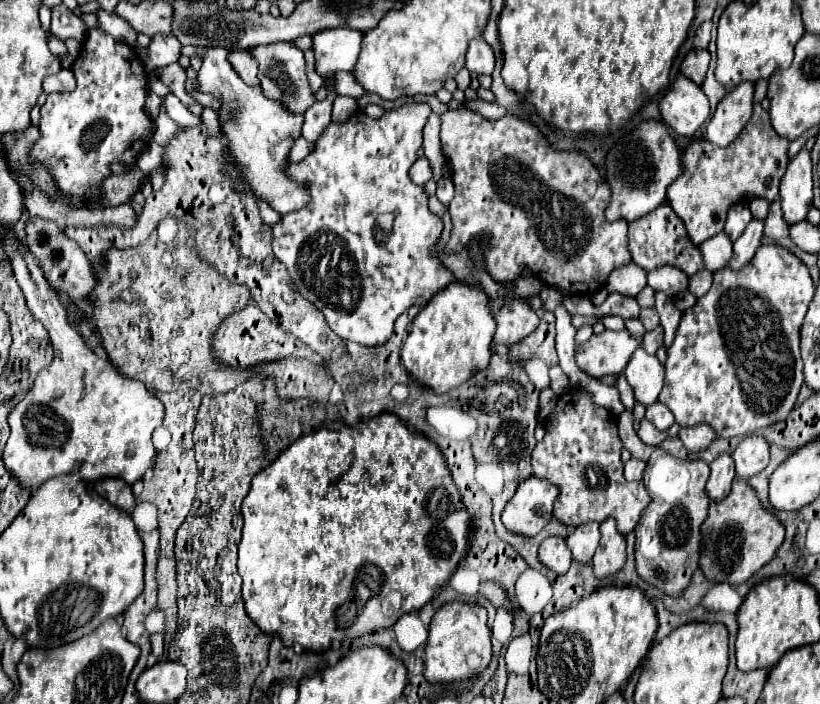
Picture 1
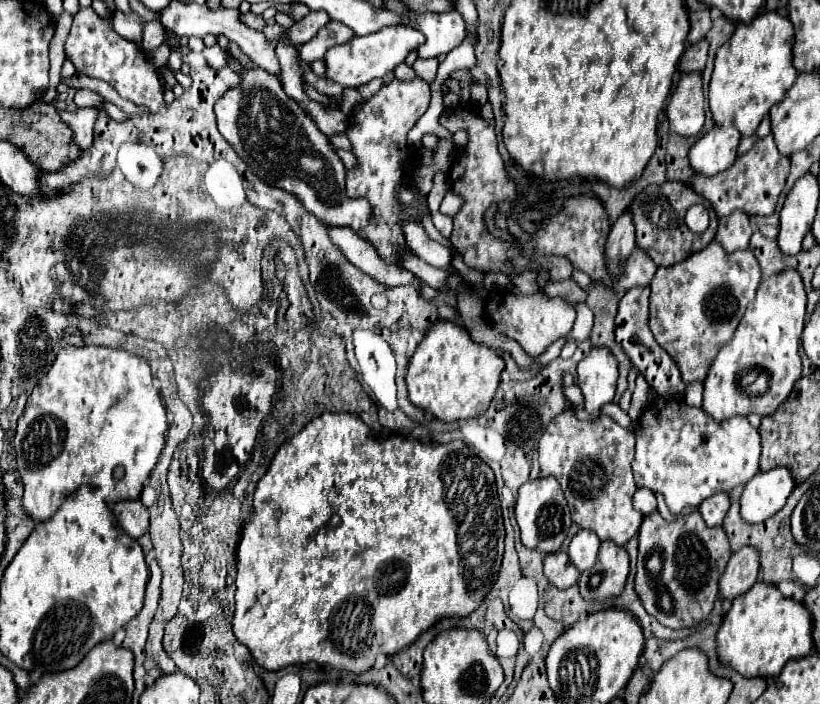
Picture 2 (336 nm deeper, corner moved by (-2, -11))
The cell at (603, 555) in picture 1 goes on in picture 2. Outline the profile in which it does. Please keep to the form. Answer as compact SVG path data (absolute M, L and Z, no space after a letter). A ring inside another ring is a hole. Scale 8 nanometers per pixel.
M603 541L593 569L581 573L579 587L587 601L603 601L623 591L629 575L629 553L613 541Z

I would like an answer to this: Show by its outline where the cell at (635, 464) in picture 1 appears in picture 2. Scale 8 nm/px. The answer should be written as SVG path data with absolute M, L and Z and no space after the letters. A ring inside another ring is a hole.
M637 489L633 495L633 507L637 511L641 511L643 515L649 515L657 509L657 501L655 501L655 493L649 489Z

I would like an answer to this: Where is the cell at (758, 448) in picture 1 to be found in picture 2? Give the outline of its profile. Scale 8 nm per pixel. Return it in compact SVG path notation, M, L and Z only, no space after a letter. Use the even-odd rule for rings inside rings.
M661 397L643 409L635 437L635 483L661 493L671 513L681 513L687 505L699 507L711 495L743 487L759 473L759 431L745 417L713 423L705 411L687 407L683 399Z

